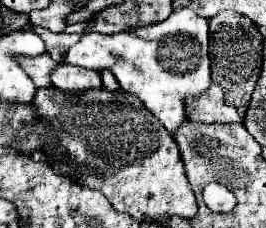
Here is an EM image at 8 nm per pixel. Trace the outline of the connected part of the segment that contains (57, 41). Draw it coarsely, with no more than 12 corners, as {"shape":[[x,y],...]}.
{"shape":[[32,27],[46,43],[46,51],[52,47],[72,47],[82,37],[52,33],[44,27]]}

